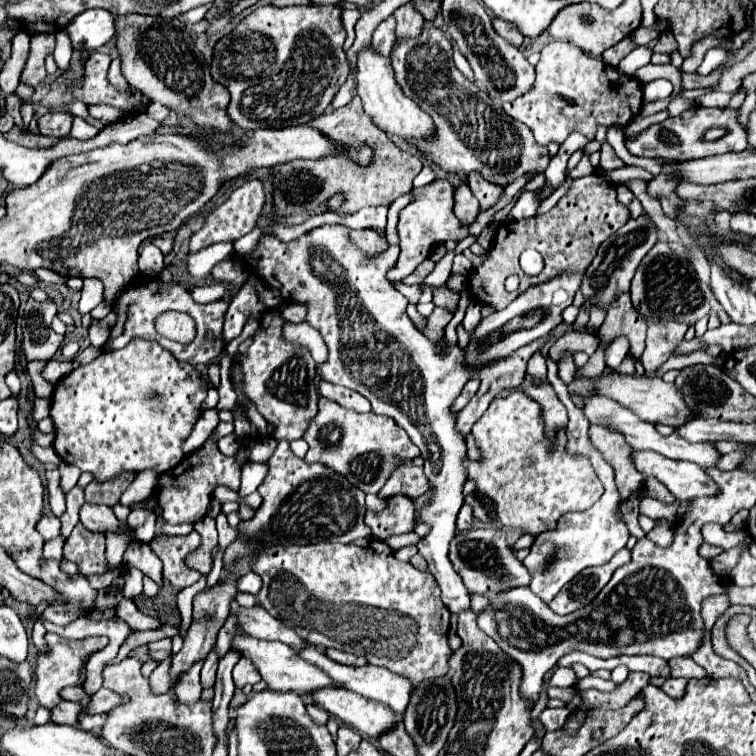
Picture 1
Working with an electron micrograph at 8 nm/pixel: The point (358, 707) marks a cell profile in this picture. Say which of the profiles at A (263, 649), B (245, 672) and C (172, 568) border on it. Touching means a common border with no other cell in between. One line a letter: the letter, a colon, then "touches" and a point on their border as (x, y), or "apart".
A: touches (320, 687)
B: apart
C: apart

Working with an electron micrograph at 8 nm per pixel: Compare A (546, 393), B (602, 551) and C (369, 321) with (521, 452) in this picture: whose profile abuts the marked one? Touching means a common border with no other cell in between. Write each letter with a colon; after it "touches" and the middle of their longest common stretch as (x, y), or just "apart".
A: touches (542, 411)
B: touches (594, 474)
C: touches (465, 467)

